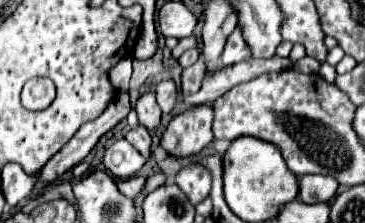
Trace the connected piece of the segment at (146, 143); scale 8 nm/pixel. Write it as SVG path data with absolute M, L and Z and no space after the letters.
M138 124L136 128L132 128L132 130L126 134L126 140L128 140L136 150L140 150L140 154L144 154L146 158L150 156L150 134L148 134L148 130L146 130L142 124Z

